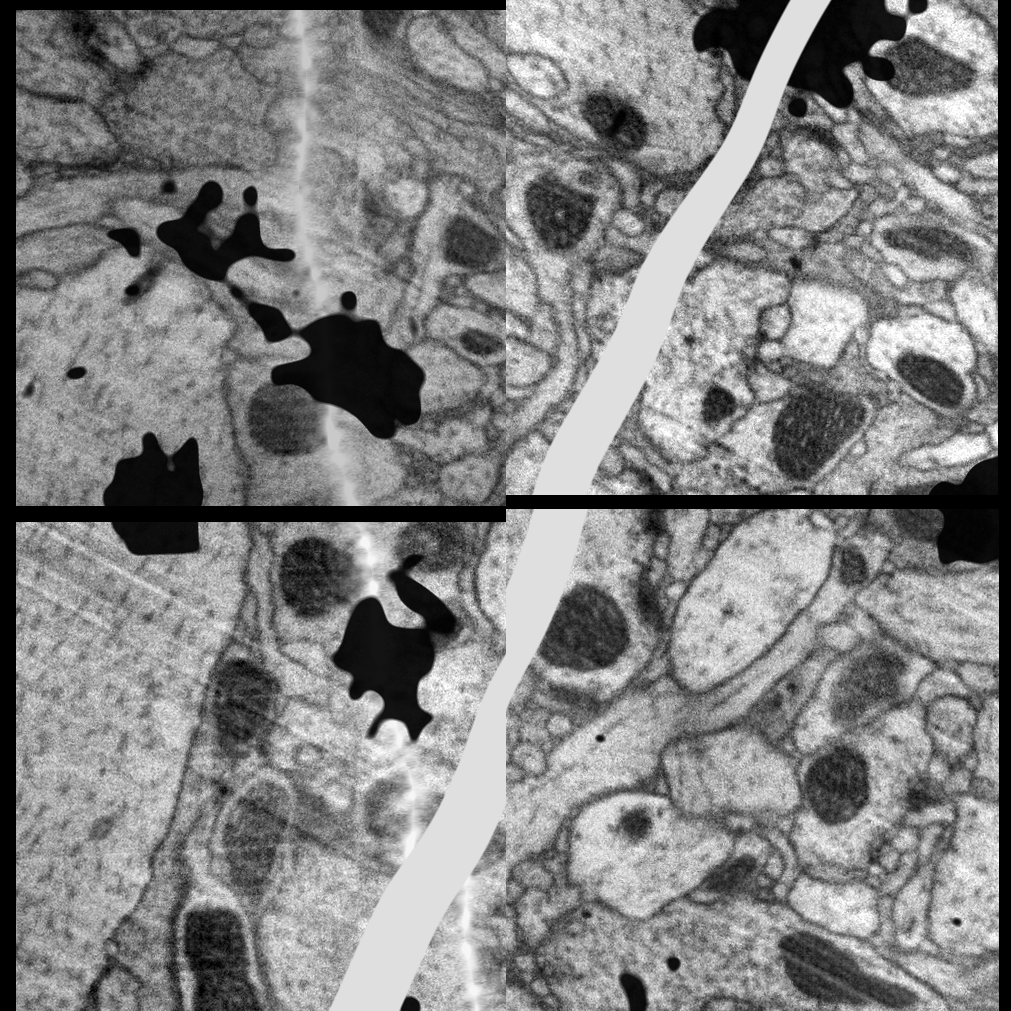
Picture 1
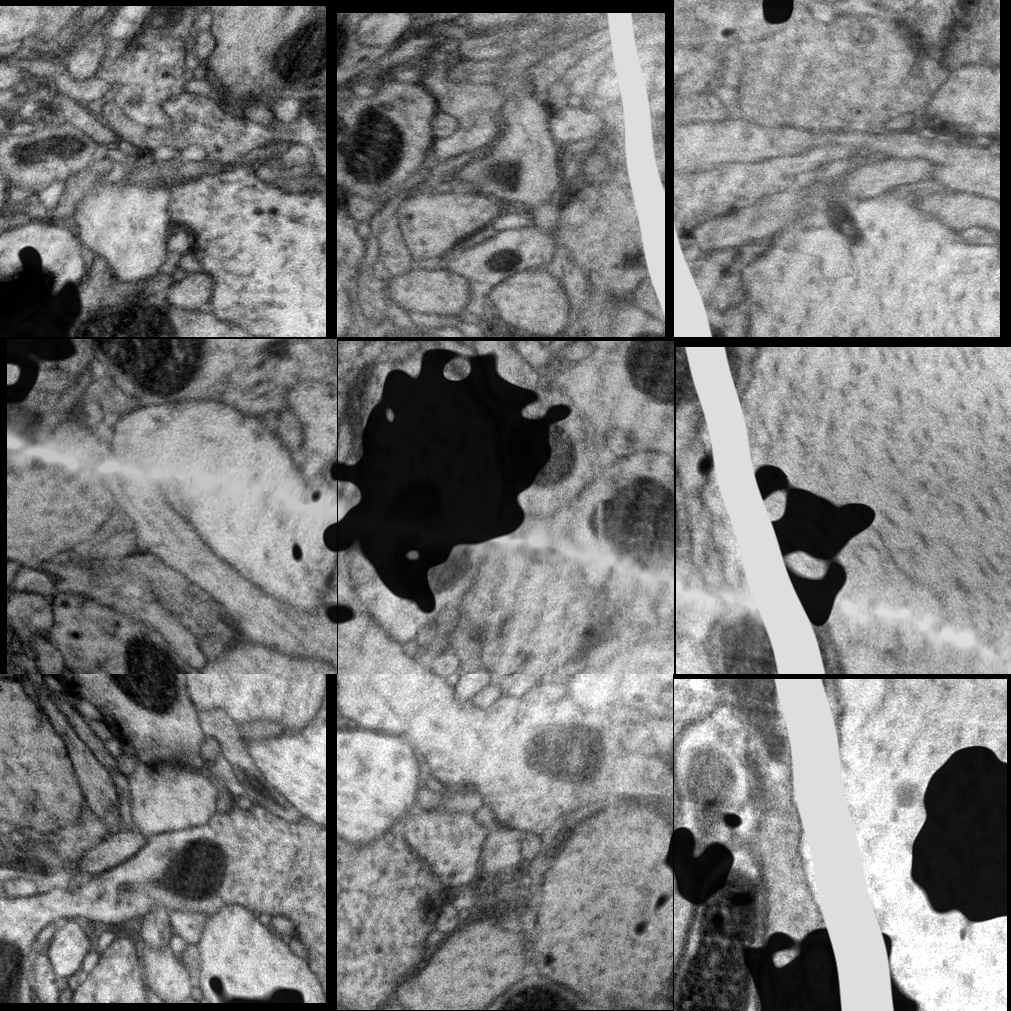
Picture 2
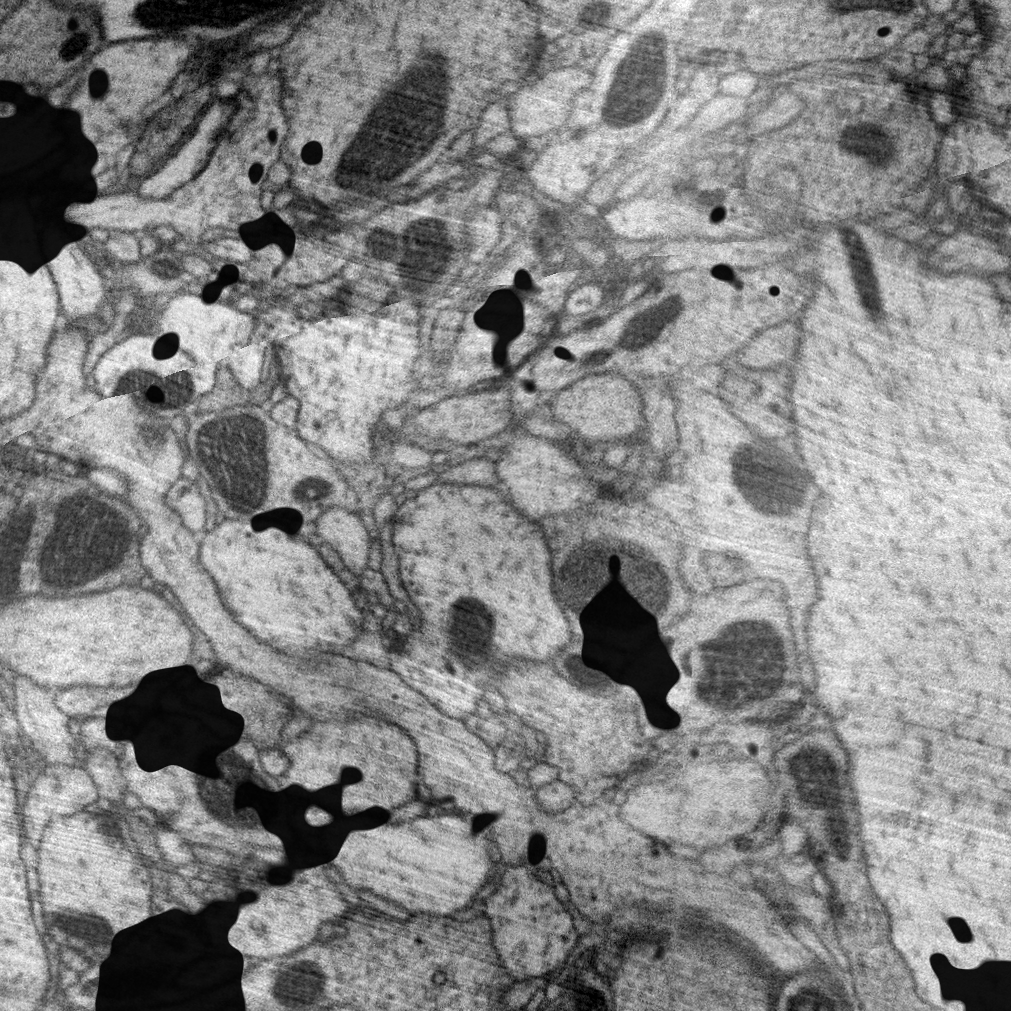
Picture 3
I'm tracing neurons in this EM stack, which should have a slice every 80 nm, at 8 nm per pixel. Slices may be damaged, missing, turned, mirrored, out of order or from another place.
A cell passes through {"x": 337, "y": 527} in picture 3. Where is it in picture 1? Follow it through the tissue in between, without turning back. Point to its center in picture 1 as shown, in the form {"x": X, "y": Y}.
{"x": 688, "y": 524}

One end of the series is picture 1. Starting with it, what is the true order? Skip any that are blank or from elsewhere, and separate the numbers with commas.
1, 2, 3

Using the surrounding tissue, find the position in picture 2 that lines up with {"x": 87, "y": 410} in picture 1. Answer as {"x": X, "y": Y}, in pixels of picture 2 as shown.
{"x": 892, "y": 367}

